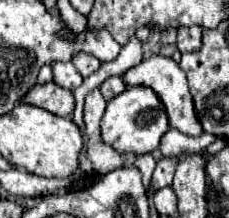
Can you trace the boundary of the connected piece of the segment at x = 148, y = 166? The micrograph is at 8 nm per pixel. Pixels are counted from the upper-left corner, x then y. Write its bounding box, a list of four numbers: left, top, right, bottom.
[133,153,155,195]

